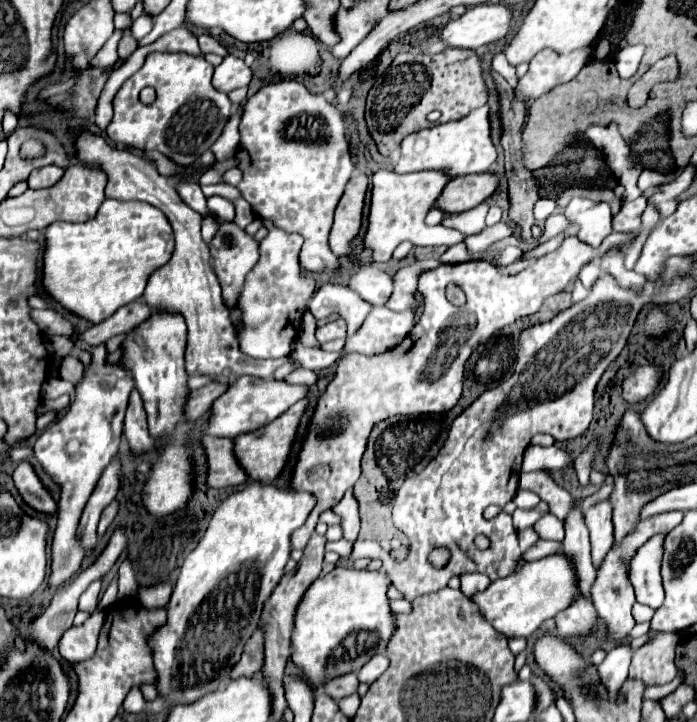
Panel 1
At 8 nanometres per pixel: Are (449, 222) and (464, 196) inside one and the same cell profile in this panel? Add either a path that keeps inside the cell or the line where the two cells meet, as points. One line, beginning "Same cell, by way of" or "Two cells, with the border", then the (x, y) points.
Two cells, with the border (447, 215), (456, 215), (464, 213), (466, 212), (466, 210), (474, 209), (476, 208), (476, 206), (479, 206), (482, 202), (488, 201)

